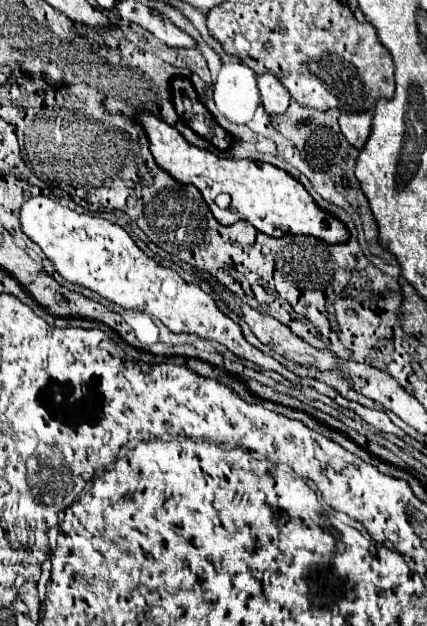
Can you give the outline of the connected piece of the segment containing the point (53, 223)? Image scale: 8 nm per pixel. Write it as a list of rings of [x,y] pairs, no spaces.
[[[47,196],[29,198],[19,210],[19,224],[21,224],[21,232],[27,234],[43,250],[45,258],[53,264],[55,272],[61,274],[67,282],[81,284],[81,286],[97,292],[105,300],[115,302],[123,308],[135,308],[141,312],[145,310],[147,314],[159,318],[171,332],[187,332],[187,334],[197,334],[207,340],[215,340],[215,342],[223,344],[225,348],[229,348],[235,356],[245,358],[263,370],[275,370],[291,382],[313,386],[317,392],[335,400],[341,408],[349,408],[349,410],[357,412],[373,428],[377,428],[381,432],[395,434],[403,440],[407,438],[407,434],[401,428],[397,428],[385,412],[375,410],[375,408],[365,408],[357,402],[351,402],[351,400],[343,398],[339,392],[335,392],[331,386],[327,386],[315,378],[299,378],[297,374],[287,370],[283,364],[279,364],[275,358],[271,358],[271,356],[263,354],[261,350],[257,350],[255,346],[251,346],[243,338],[239,324],[235,320],[231,320],[229,316],[225,316],[217,308],[215,300],[209,294],[205,294],[197,284],[185,282],[175,270],[169,270],[169,268],[157,264],[155,260],[151,260],[119,224],[113,224],[99,216],[77,214],[71,208],[65,208],[65,206],[49,200]]]

